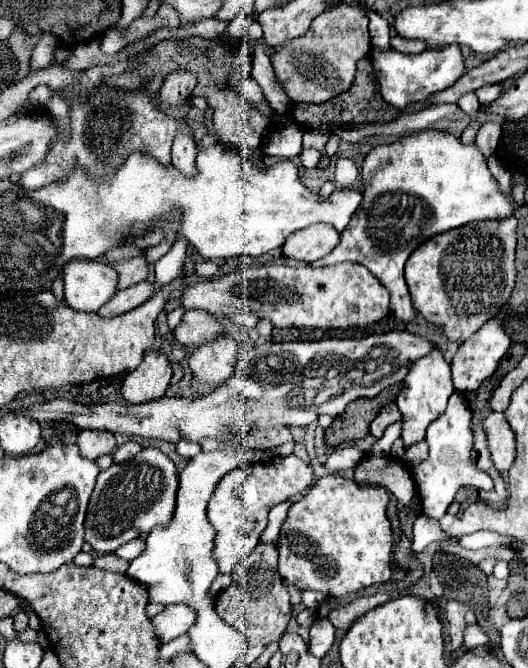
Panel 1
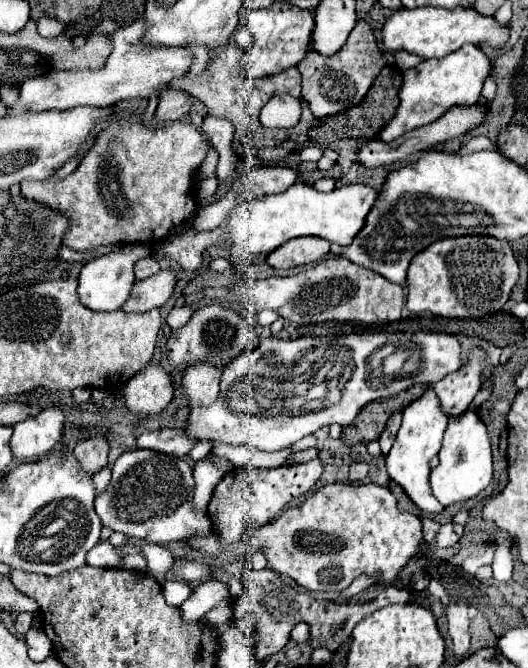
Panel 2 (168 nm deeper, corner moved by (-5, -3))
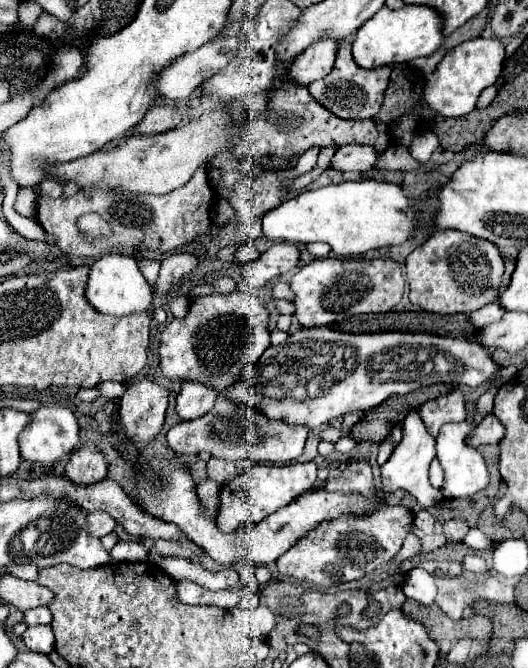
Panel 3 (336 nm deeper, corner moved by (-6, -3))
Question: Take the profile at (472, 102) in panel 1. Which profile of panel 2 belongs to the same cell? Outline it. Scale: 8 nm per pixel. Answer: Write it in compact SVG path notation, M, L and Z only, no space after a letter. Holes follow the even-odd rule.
M466 44L444 58L424 60L418 68L404 72L404 84L400 88L400 106L394 120L380 132L384 142L392 142L412 128L426 126L444 116L454 106L474 106L480 100L482 84L490 76L490 58L474 44Z

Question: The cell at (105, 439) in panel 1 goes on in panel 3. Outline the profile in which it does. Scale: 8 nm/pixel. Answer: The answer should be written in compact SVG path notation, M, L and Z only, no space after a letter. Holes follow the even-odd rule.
M85 444L77 448L65 468L65 476L75 484L93 484L107 476L107 462L103 452L95 444Z

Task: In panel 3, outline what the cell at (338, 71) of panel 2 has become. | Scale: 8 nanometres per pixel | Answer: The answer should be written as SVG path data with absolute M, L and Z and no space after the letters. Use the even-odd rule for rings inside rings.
M341 42L333 72L321 80L311 82L307 88L309 88L309 94L335 116L345 118L345 120L365 120L365 118L373 118L379 112L381 102L383 102L383 92L389 84L389 74L391 74L389 66L379 66L379 68L369 68L369 70L361 68L353 60L351 44Z

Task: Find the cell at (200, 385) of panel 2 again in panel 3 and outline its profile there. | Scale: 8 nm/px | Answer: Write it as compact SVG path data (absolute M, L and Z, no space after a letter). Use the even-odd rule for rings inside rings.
M185 380L181 386L181 392L177 396L177 414L183 420L195 420L201 418L203 414L207 414L215 400L217 400L217 390L197 382L197 380Z

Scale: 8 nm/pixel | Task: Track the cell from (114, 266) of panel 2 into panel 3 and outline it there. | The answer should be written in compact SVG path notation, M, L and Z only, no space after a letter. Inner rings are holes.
M107 254L93 262L89 268L89 282L87 282L87 300L89 304L103 314L111 316L127 316L133 312L143 312L151 306L153 292L143 274L137 268L137 260L133 256L123 254Z

